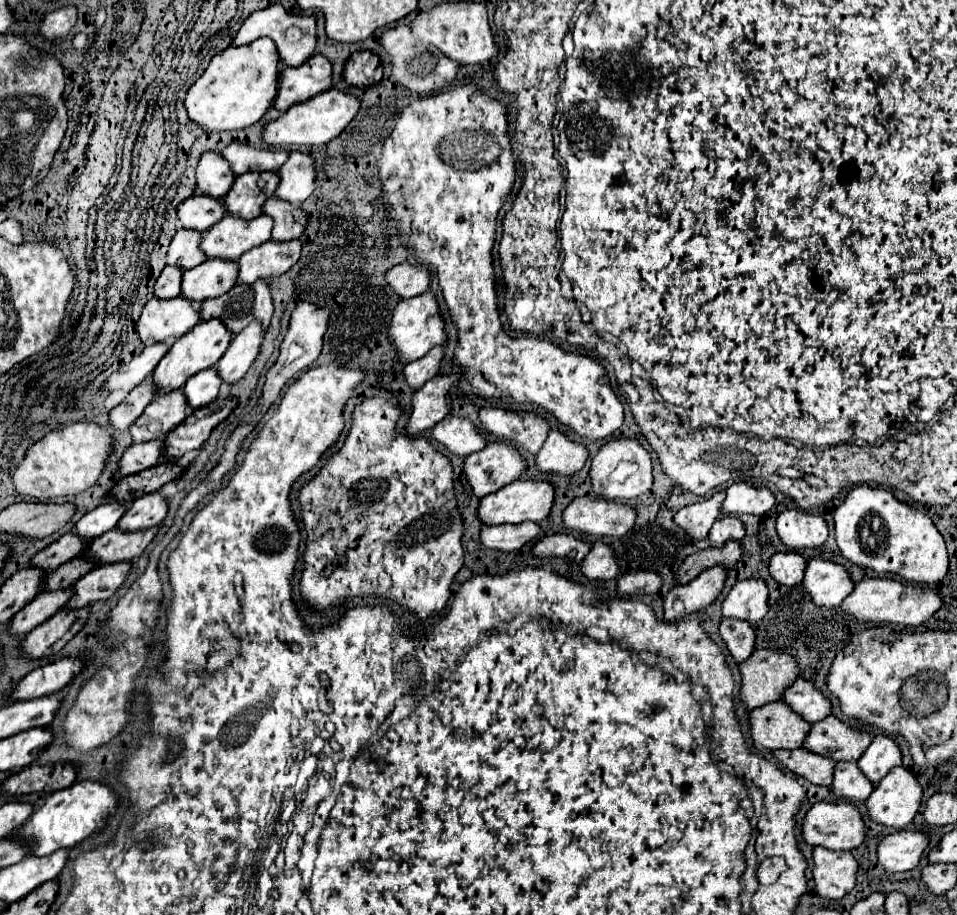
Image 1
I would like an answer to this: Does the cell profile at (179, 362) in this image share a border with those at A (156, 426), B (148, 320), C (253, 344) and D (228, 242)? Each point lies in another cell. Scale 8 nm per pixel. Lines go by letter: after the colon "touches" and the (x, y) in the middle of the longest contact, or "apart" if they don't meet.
A: touches (169, 391)
B: touches (185, 333)
C: touches (224, 352)
D: apart

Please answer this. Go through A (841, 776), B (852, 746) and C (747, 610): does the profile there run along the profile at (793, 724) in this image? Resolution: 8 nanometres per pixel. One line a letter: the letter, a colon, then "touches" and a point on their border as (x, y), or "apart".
A: apart
B: touches (805, 735)
C: apart

